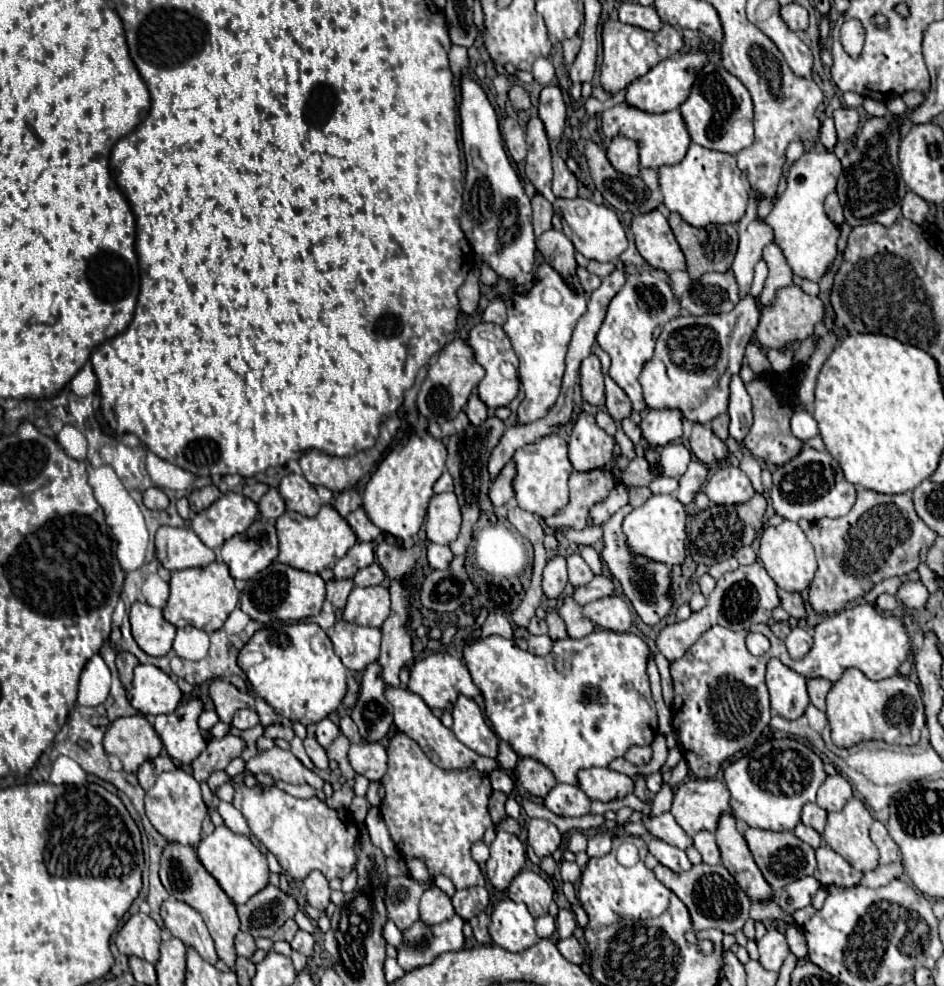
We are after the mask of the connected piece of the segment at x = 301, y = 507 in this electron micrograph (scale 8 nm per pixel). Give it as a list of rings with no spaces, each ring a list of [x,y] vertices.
[[[289,474],[281,480],[279,492],[287,504],[287,510],[303,516],[317,516],[321,506],[331,504],[333,494],[329,488],[309,484],[301,474]]]

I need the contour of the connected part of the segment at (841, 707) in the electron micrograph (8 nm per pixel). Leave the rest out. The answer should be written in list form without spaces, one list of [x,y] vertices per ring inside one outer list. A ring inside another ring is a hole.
[[[855,668],[847,670],[843,674],[843,678],[839,678],[833,684],[831,692],[827,694],[827,718],[831,724],[831,738],[837,748],[851,748],[851,746],[857,746],[859,742],[865,742],[865,740],[883,740],[883,742],[895,744],[895,746],[915,746],[915,744],[919,744],[921,730],[925,728],[923,698],[921,698],[919,686],[909,676],[895,674],[891,678],[873,682],[873,680],[865,678]]]

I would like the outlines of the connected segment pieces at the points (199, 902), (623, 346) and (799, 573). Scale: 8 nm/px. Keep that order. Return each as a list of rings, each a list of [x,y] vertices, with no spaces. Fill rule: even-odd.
[[[167,844],[163,854],[161,854],[159,876],[161,876],[163,886],[169,890],[169,894],[173,898],[177,898],[181,902],[187,902],[191,908],[195,908],[203,916],[203,920],[205,920],[205,924],[207,924],[207,928],[211,932],[211,938],[215,940],[215,948],[217,948],[219,958],[229,968],[235,968],[237,952],[235,952],[235,944],[233,942],[235,942],[235,936],[239,932],[239,918],[237,918],[233,902],[219,888],[217,880],[211,874],[207,874],[207,870],[197,860],[195,848],[181,846],[181,844]]]
[[[643,270],[639,274],[627,276],[625,286],[609,304],[607,316],[597,334],[597,344],[611,356],[609,376],[625,390],[635,412],[643,412],[647,408],[639,384],[641,368],[643,364],[647,364],[647,360],[651,360],[655,352],[655,340],[663,330],[663,324],[667,320],[673,320],[679,314],[681,314],[681,304],[671,292],[667,278],[651,270]]]
[[[783,520],[779,526],[769,526],[763,530],[761,536],[761,548],[759,548],[759,558],[767,570],[767,574],[775,580],[775,584],[787,592],[803,592],[811,586],[811,580],[817,570],[817,560],[811,542],[805,538],[803,530],[799,528],[797,522]]]

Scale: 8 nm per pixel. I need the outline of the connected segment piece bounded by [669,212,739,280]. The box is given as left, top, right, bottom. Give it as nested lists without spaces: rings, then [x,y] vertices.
[[[671,214],[669,216],[669,224],[671,230],[687,258],[687,272],[693,280],[697,280],[699,276],[703,276],[705,272],[727,272],[731,268],[731,260],[735,258],[737,252],[737,226],[733,224],[709,224],[705,228],[695,228],[691,224],[687,224],[679,214]]]

